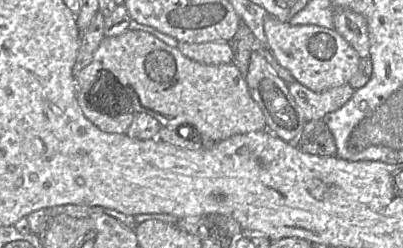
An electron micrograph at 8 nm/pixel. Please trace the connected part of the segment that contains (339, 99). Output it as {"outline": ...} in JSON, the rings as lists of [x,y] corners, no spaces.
{"outline":[[[297,81],[289,84],[288,89],[307,122],[321,120],[326,114],[338,110],[355,91],[349,84],[345,84],[322,92],[314,92]]]}

